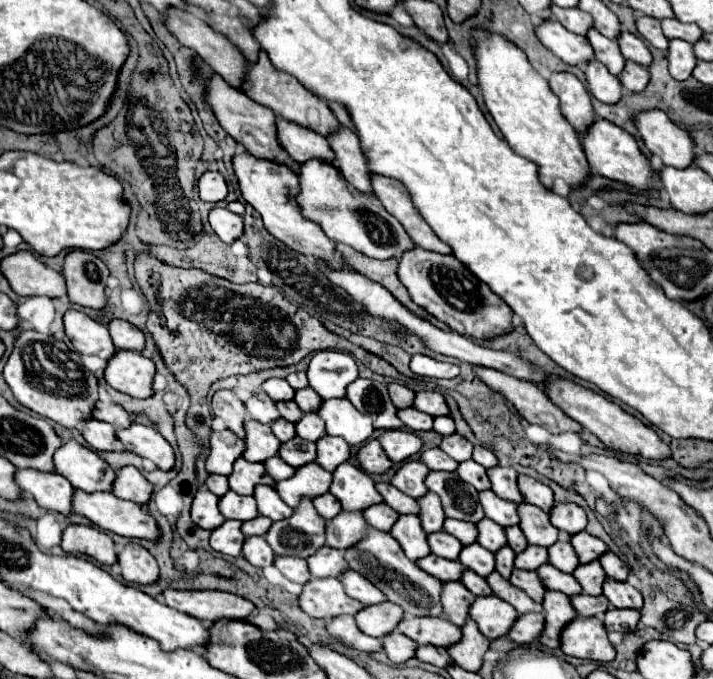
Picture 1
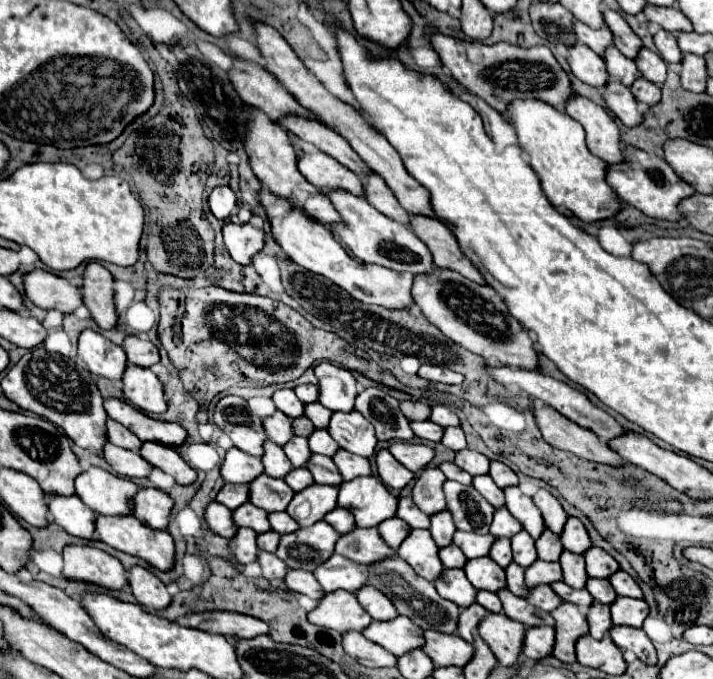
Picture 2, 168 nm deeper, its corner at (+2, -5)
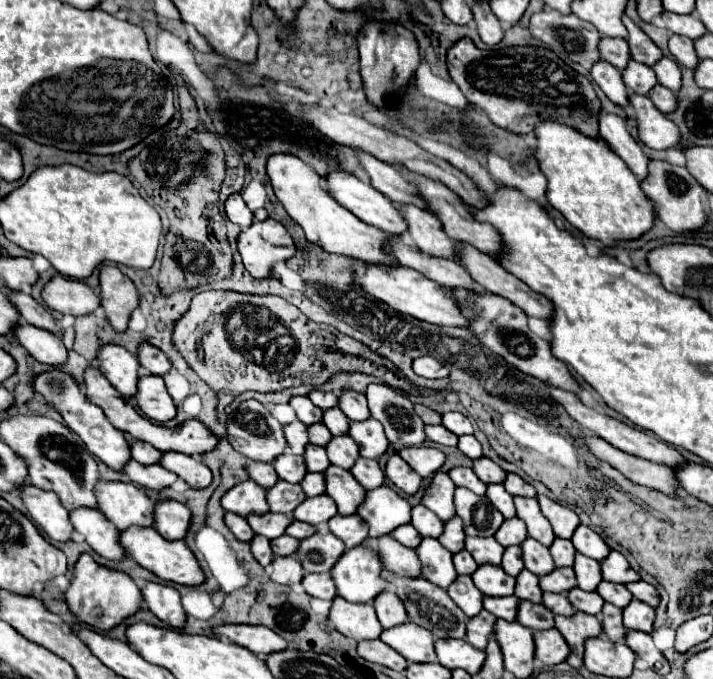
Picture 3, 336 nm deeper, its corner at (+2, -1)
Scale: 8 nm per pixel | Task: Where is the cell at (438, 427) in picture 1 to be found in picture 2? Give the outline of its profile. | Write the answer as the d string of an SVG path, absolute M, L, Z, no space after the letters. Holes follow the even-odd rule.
M447 427L445 433L443 433L441 443L443 443L445 447L453 449L453 451L461 451L461 449L467 447L467 443L465 443L465 435L463 435L461 427Z

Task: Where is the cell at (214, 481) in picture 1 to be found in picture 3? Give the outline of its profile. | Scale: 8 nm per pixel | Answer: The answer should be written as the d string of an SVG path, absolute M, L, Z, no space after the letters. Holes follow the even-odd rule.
M243 481L239 485L235 485L231 491L227 491L227 495L221 499L221 505L225 511L237 513L237 515L265 515L269 513L269 505L267 505L267 489L263 489L261 485L257 485L255 481Z

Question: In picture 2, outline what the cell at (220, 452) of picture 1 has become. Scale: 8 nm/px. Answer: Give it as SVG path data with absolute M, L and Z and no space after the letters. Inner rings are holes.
M231 447L225 455L225 461L221 465L221 477L225 483L249 483L257 473L263 473L261 459L253 457L249 453L243 453L237 447Z

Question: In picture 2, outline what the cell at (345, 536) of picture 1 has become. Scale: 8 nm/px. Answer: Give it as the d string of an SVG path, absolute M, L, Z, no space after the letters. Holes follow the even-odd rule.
M353 527L349 533L337 539L335 553L357 563L373 563L381 557L389 557L389 553L395 551L381 541L377 527Z

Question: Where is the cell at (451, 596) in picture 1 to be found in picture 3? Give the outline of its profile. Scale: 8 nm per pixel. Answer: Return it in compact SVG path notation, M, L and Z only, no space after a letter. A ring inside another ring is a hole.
M483 609L483 613L479 613L477 617L473 617L473 619L467 621L465 641L471 643L475 649L481 649L483 651L487 647L489 637L495 631L495 621L497 621L497 617L493 617L489 611Z

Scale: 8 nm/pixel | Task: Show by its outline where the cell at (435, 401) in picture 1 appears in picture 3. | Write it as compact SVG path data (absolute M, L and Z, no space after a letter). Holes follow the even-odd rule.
M445 413L443 427L447 427L455 435L473 435L473 427L471 427L469 419L461 413Z

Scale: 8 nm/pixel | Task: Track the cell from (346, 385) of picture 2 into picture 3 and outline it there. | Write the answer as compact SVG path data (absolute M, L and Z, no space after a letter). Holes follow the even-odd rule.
M343 391L339 397L339 409L351 419L351 421L365 421L371 417L367 407L367 397L357 391Z

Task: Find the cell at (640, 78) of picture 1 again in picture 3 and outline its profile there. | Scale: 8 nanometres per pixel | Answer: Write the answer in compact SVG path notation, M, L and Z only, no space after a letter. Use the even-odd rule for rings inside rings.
M655 85L653 87L653 93L649 93L651 101L655 103L655 107L661 111L661 113L673 113L677 111L677 95L669 89L665 89L663 85Z

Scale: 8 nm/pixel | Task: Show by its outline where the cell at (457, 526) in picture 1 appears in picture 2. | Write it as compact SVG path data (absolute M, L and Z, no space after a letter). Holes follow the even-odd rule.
M457 531L453 535L453 543L461 547L465 557L469 559L489 555L489 545L493 539L495 539L493 535L477 535L477 533L465 533L465 531Z

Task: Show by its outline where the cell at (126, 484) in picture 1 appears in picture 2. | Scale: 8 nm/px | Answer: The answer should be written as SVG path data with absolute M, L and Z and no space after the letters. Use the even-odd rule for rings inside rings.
M139 489L133 497L133 515L153 529L165 529L169 513L173 509L173 499L159 489Z

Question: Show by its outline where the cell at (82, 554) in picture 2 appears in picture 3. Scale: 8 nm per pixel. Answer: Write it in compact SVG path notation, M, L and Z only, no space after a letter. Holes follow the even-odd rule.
M81 555L75 565L75 577L65 593L69 611L77 617L77 623L95 627L97 631L111 631L121 625L127 617L141 609L143 595L137 583L121 571L111 571L93 561L91 555Z

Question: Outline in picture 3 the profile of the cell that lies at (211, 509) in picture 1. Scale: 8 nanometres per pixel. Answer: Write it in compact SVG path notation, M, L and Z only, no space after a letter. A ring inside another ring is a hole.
M227 513L225 515L225 523L227 523L227 527L233 531L233 535L239 539L239 541L251 541L253 537L255 537L255 533L253 533L253 529L249 527L249 523L247 523L247 519L245 517L237 517L237 515L233 515L233 513Z

